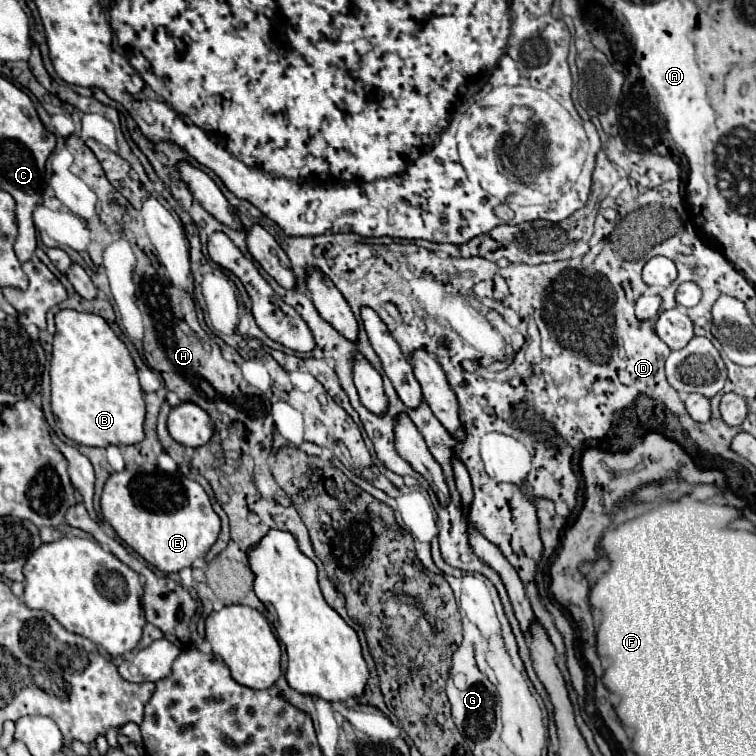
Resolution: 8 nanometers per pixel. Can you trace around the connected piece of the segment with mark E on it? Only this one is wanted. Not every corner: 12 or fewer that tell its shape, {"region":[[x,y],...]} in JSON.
{"region":[[110,474],[100,508],[166,574],[204,558],[220,518],[186,476]]}

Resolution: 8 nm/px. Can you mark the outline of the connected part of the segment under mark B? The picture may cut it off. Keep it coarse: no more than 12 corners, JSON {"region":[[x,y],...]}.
{"region":[[60,310],[52,412],[82,446],[138,444],[144,392],[98,314]]}

